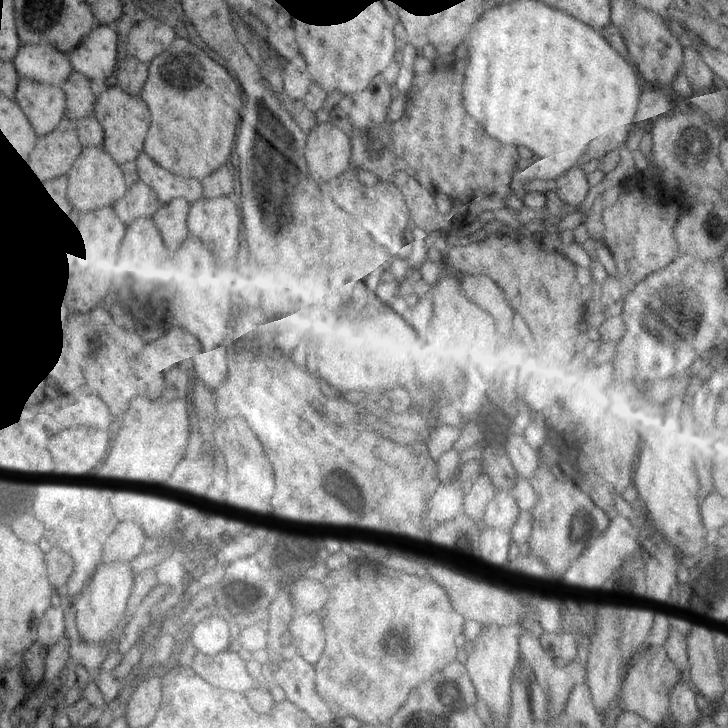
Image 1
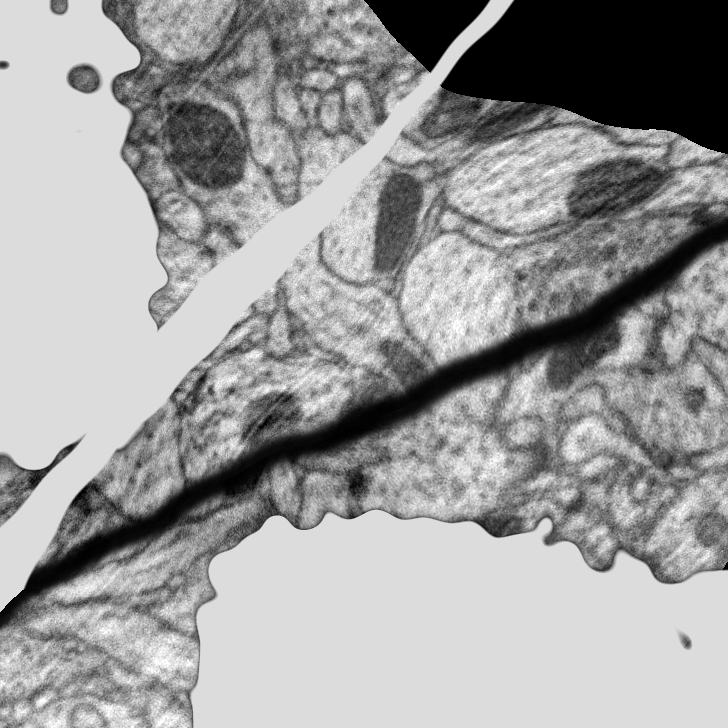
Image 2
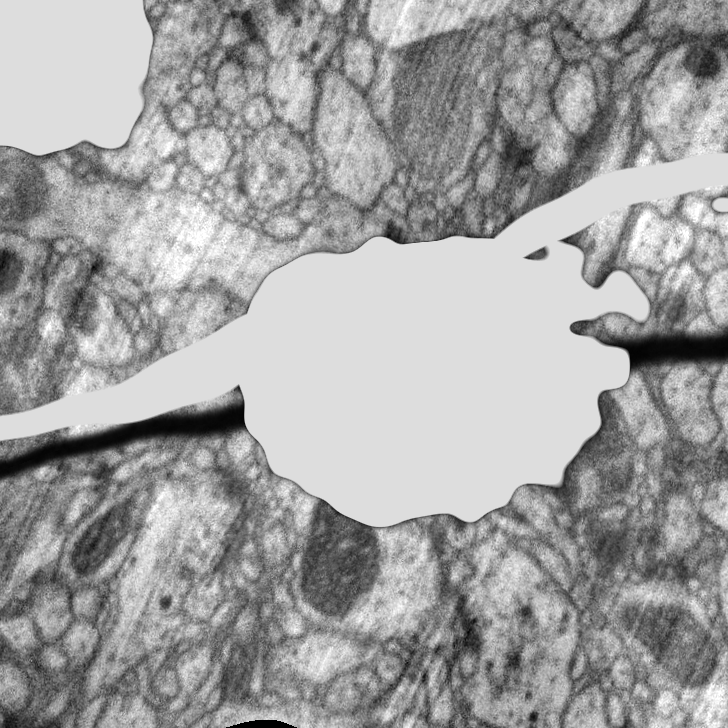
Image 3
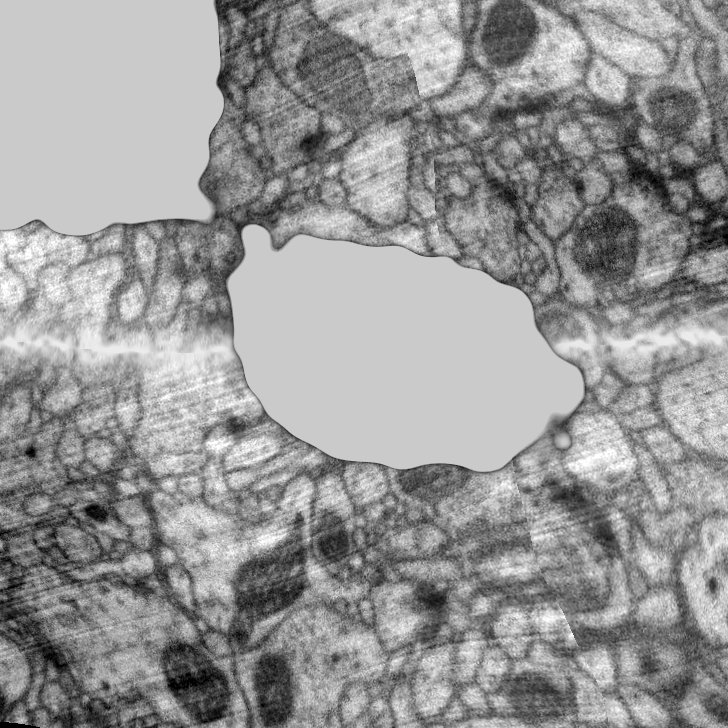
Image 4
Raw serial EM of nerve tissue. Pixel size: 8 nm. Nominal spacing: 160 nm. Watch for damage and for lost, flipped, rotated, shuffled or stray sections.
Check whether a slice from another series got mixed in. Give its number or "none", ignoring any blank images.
2

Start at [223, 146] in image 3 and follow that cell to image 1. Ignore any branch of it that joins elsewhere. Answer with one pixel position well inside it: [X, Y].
[636, 227]

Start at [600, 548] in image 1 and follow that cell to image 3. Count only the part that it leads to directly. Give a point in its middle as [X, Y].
[101, 336]

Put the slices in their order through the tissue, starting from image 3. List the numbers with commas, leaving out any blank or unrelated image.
3, 4, 1

